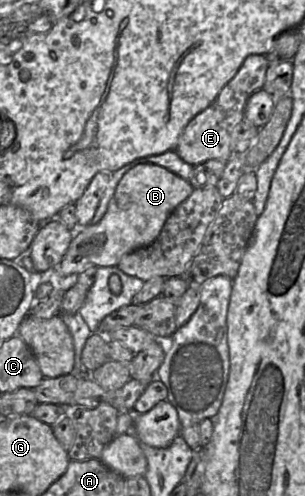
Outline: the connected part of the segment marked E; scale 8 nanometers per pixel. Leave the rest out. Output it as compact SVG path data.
M248 55L235 76L210 104L184 126L174 149L184 162L196 166L212 159L227 161L231 157L231 134L244 119L244 109L248 98L255 91L262 89L268 65L269 62L265 55Z

